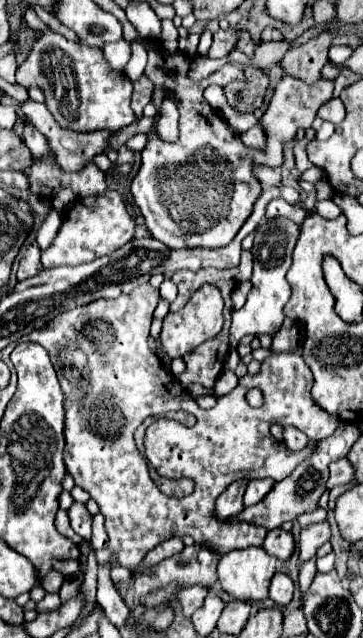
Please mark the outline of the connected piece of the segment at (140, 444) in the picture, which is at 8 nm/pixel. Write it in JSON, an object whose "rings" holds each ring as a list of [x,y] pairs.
{"rings":[[[148,417],[145,419],[145,421],[138,427],[134,434],[134,439],[137,445],[138,450],[145,458],[145,447],[144,447],[144,435],[147,427],[151,425],[151,423],[154,423],[157,419],[161,417]]]}

